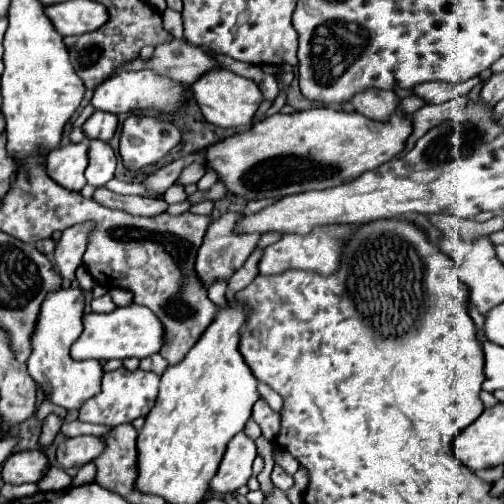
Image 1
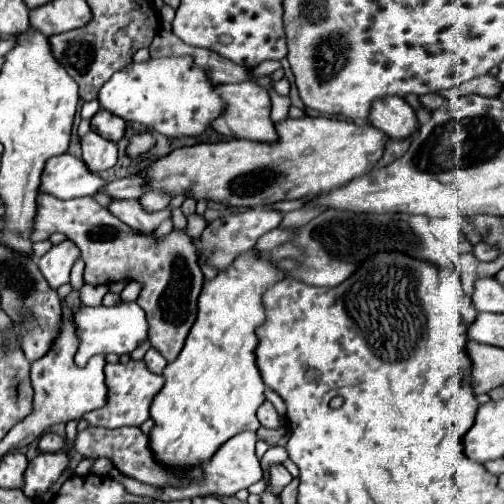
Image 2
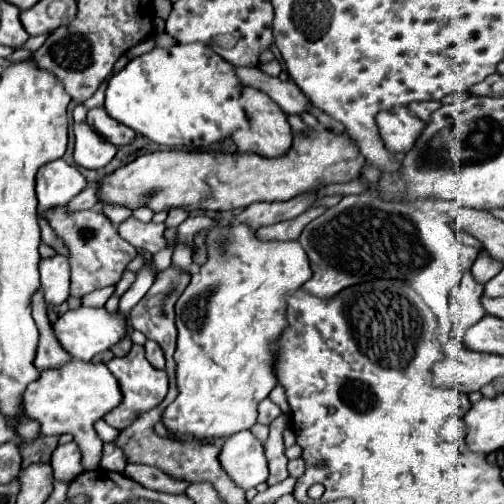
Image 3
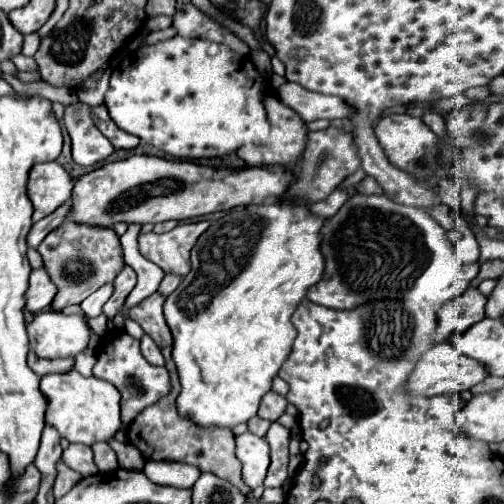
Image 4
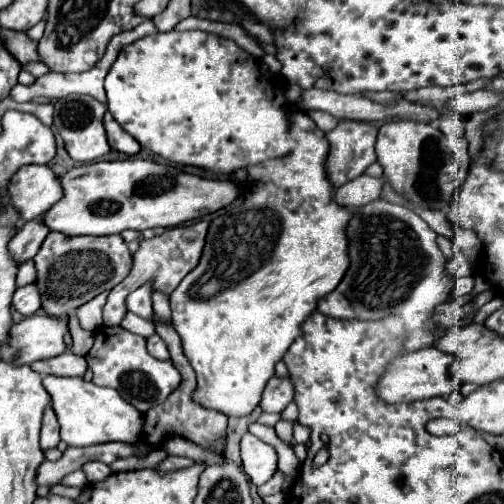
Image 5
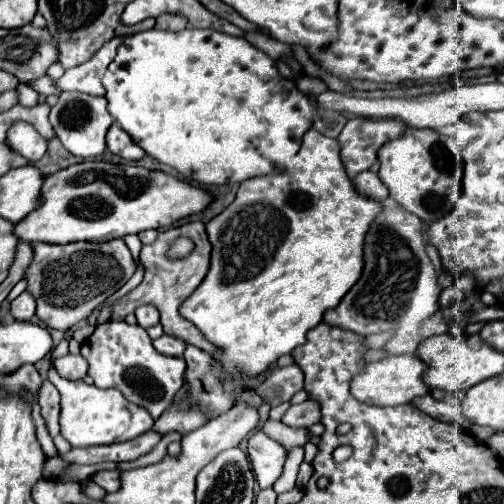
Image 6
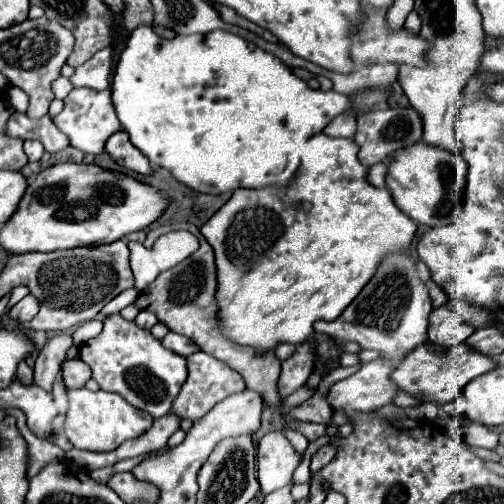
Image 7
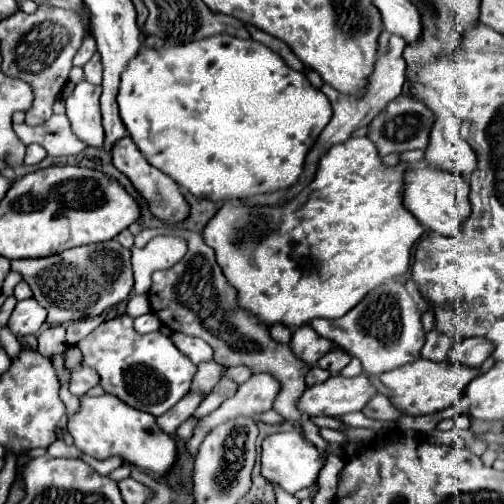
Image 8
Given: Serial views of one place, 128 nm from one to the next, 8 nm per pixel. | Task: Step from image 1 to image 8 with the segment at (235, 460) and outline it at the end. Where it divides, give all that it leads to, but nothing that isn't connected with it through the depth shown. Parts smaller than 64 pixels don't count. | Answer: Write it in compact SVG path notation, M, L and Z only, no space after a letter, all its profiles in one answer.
M278 432L262 442L262 474L270 482L278 482L286 492L296 494L318 482L318 474L324 466L324 454L310 444L302 432Z

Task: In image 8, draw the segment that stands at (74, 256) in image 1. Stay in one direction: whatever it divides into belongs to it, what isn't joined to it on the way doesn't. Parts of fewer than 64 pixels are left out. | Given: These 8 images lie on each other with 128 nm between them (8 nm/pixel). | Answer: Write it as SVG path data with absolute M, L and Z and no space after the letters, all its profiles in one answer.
M28 298L16 304L8 320L8 330L14 336L22 338L28 334L36 334L44 326L44 322L46 322L46 310L34 298Z

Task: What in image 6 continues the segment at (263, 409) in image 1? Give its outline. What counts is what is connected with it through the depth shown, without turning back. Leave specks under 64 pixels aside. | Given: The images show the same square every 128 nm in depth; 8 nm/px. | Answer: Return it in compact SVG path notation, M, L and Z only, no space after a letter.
M290 364L284 368L276 368L262 388L256 390L270 406L278 406L282 402L288 402L298 390L304 386L304 374L298 368L298 364Z

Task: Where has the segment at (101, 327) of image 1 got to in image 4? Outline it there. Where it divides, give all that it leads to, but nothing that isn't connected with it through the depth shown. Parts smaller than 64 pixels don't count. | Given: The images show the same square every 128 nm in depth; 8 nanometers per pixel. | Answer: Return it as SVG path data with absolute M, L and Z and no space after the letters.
M44 310L28 326L30 350L38 358L74 358L84 352L90 340L90 328L82 316Z

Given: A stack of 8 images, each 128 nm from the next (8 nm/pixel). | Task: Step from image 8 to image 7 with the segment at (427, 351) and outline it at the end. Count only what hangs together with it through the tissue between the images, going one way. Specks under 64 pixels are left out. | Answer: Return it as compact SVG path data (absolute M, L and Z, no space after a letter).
M444 304L442 308L434 310L430 314L430 326L428 326L428 342L434 346L440 346L444 350L454 348L462 342L466 342L466 338L474 332L476 328L472 328L470 324L466 324L460 316L456 316L448 304Z

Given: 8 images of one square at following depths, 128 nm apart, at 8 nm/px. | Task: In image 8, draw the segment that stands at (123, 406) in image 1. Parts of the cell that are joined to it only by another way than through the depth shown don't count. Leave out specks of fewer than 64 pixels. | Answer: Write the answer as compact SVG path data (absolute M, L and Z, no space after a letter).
M128 314L106 320L80 340L78 348L84 354L84 364L100 374L100 386L108 394L136 410L162 416L190 392L198 366L174 346L170 336L164 336L162 332L138 334L132 322L134 320Z

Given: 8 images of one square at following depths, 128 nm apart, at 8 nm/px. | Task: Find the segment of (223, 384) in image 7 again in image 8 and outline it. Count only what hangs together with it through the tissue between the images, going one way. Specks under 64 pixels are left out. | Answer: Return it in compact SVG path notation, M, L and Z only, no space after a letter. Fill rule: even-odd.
M214 360L210 364L200 364L198 372L194 376L194 382L192 382L192 392L198 390L198 392L208 394L222 374L224 374L222 366L218 366ZM234 366L234 368L226 370L226 376L232 378L236 384L242 384L252 376L252 370L248 366Z

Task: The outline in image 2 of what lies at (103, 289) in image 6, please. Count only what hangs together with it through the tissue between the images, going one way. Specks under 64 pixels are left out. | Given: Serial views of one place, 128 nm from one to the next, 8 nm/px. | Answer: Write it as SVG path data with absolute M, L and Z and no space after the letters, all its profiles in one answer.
M38 194L38 216L30 239L38 242L49 238L53 232L62 232L72 240L86 262L84 284L112 284L122 278L138 280L144 284L144 312L148 318L148 340L166 358L176 360L180 354L192 318L196 316L196 296L202 288L204 274L198 266L196 244L184 230L172 230L164 240L154 242L152 236L140 236L116 220L92 196L78 200L56 200L54 196Z

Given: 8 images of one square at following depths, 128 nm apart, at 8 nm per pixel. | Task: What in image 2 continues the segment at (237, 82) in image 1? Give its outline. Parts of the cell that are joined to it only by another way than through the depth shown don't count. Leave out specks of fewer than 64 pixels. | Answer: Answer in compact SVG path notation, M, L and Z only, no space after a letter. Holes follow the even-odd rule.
M274 60L263 61L252 70L252 75L254 76L270 75L274 71L280 69L281 67L282 66L279 61ZM240 82L240 84L226 84L226 86L216 86L216 92L226 100L228 110L220 120L212 124L212 128L228 138L244 138L244 140L254 140L254 142L266 142L274 144L278 140L274 122L270 120L270 96L264 92L258 84L252 82Z

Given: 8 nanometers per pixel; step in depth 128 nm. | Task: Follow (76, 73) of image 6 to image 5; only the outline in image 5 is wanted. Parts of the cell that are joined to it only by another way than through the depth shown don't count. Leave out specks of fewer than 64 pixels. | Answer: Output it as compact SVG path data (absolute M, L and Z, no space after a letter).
M146 20L146 22L142 22L136 30L128 30L128 32L120 32L120 34L116 34L112 40L110 40L110 44L108 44L108 48L106 48L106 56L94 66L94 68L90 68L90 70L86 70L86 72L78 72L78 74L56 74L56 72L50 72L50 74L46 74L46 76L40 76L38 80L36 80L36 84L32 84L32 86L22 86L22 84L16 84L12 90L10 90L10 98L12 100L16 100L16 102L28 102L28 100L32 100L34 96L46 96L46 98L64 98L64 96L68 96L68 94L88 94L88 96L92 96L92 98L96 98L96 100L100 100L100 102L106 102L106 94L104 94L104 76L108 74L108 68L112 66L112 62L116 60L116 56L118 56L118 52L122 50L122 46L126 46L126 44L130 44L130 42L134 42L134 40L138 40L140 36L146 36L146 34L156 34L158 30L156 30L156 26L154 26L154 22L152 20Z

